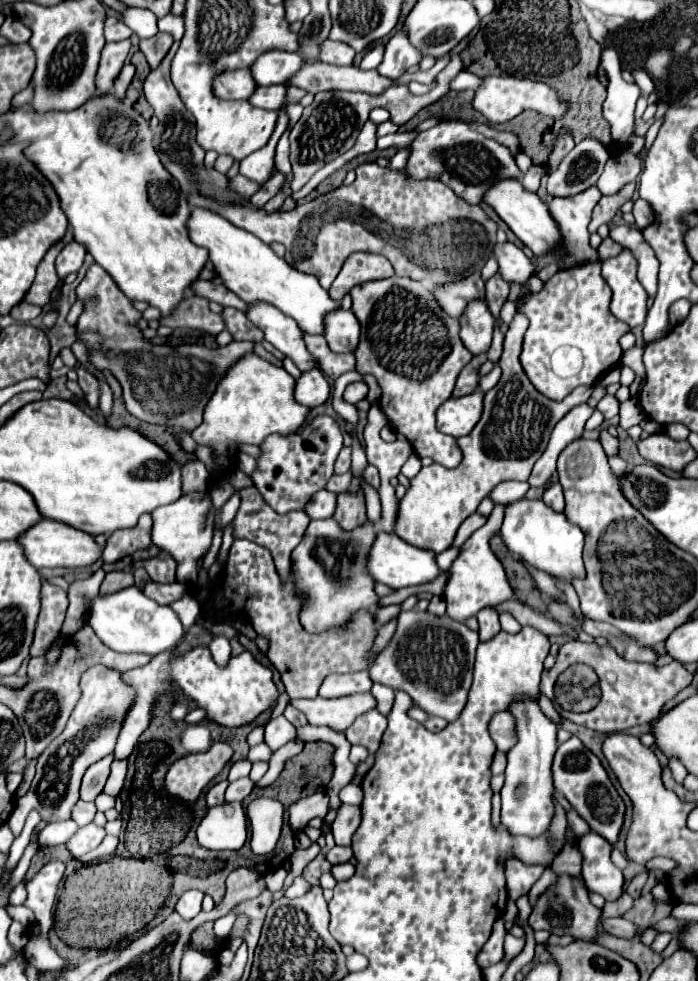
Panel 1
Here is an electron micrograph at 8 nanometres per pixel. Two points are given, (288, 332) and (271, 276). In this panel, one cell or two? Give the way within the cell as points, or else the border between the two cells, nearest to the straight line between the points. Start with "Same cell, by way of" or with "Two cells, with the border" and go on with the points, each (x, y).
Two cells, with the border (247, 303), (267, 302), (281, 310), (286, 316), (296, 320), (297, 325), (303, 331)

